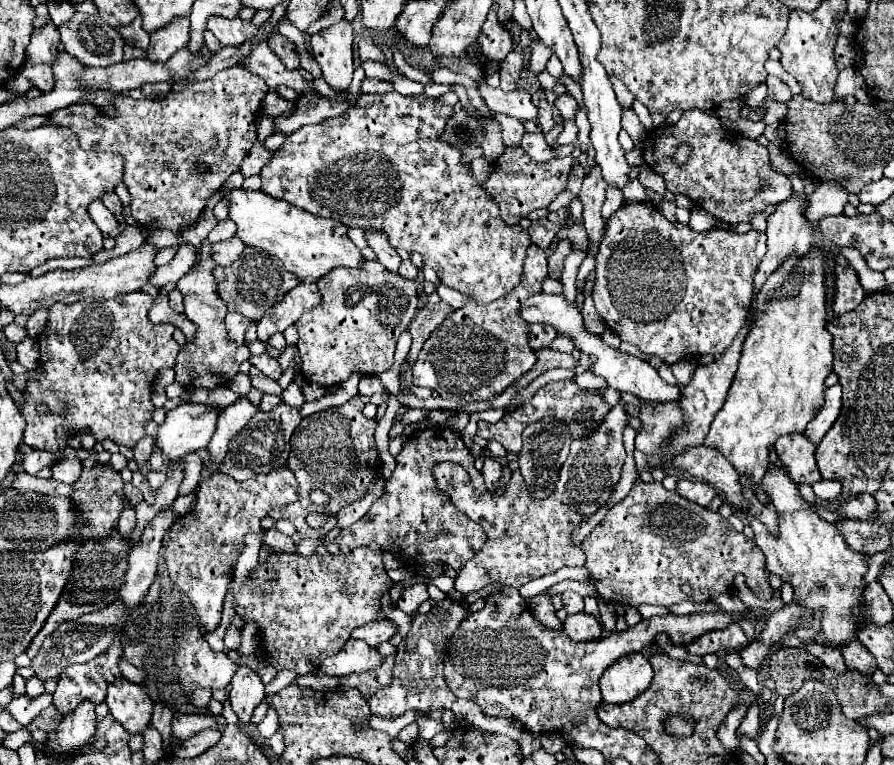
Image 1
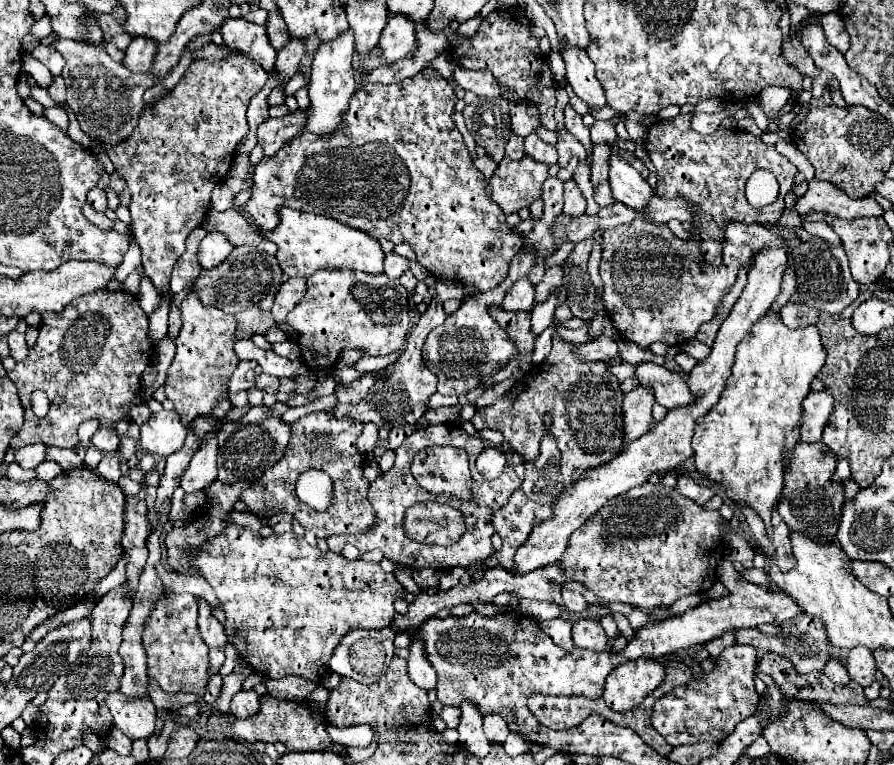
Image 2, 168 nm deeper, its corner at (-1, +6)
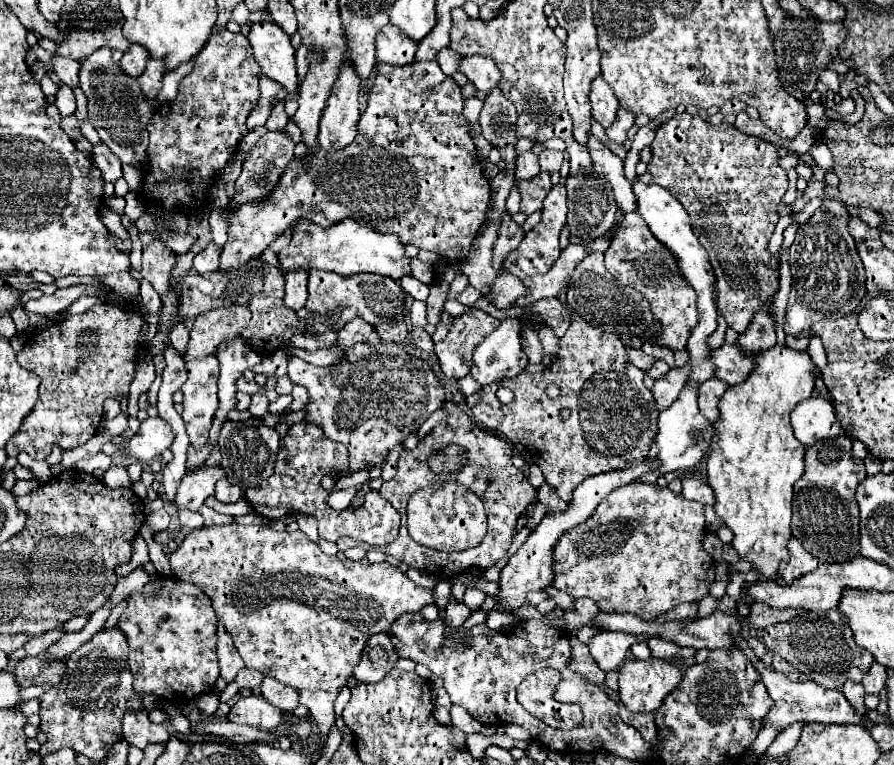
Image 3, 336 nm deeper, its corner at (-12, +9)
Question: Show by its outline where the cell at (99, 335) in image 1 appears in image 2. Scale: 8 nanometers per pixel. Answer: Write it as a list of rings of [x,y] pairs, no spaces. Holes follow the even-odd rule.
[[[104,290],[104,292],[92,292],[90,296],[78,296],[76,300],[72,300],[72,304],[68,304],[68,308],[64,308],[64,312],[44,312],[42,314],[42,328],[40,328],[40,334],[38,334],[38,340],[32,348],[28,348],[28,356],[18,362],[10,372],[8,372],[8,378],[16,384],[18,392],[20,392],[20,398],[22,398],[22,404],[26,408],[24,412],[24,426],[20,428],[20,432],[12,438],[12,444],[8,446],[10,450],[18,450],[22,446],[28,446],[28,444],[36,444],[36,442],[42,442],[42,444],[52,444],[52,446],[58,446],[58,448],[74,448],[78,446],[78,426],[84,422],[84,420],[90,420],[90,418],[96,418],[102,426],[114,426],[118,420],[126,418],[126,414],[122,412],[122,406],[126,402],[140,402],[140,392],[142,392],[142,384],[140,384],[140,376],[142,372],[150,366],[152,362],[152,356],[154,356],[154,346],[148,338],[148,316],[146,312],[140,308],[138,304],[138,298],[128,294],[128,292],[112,292],[112,290]],[[34,390],[44,390],[50,398],[50,412],[48,416],[44,418],[38,418],[34,416],[32,412],[32,406],[30,406],[30,396]]]

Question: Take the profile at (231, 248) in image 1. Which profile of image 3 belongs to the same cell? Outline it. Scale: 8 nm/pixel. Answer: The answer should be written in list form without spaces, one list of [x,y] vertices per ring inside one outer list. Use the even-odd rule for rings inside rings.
[[[209,243],[201,253],[195,255],[193,269],[199,273],[211,273],[219,267],[219,257],[221,257],[221,247],[217,247],[215,243]]]

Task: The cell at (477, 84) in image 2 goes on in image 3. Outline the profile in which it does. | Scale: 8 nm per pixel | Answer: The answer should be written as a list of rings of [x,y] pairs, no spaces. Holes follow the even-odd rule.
[[[463,57],[459,71],[483,93],[491,93],[501,81],[499,67],[487,57]]]

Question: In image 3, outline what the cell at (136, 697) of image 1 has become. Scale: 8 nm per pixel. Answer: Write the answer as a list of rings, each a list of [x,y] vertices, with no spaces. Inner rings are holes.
[[[129,709],[123,715],[123,739],[139,749],[145,749],[149,743],[167,743],[169,731],[165,725],[153,723],[147,709]]]

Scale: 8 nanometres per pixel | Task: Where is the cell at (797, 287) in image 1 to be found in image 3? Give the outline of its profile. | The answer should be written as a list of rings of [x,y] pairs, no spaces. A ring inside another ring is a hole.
[[[787,345],[761,349],[753,357],[753,371],[747,379],[739,385],[731,385],[723,393],[719,401],[719,419],[713,421],[715,435],[707,455],[707,483],[717,497],[715,511],[735,533],[731,545],[737,549],[739,557],[753,563],[765,579],[775,579],[781,559],[787,561],[789,557],[787,541],[791,537],[793,483],[805,471],[805,445],[797,441],[789,415],[799,401],[811,397],[815,389],[815,369],[817,365],[807,351],[795,351]]]

